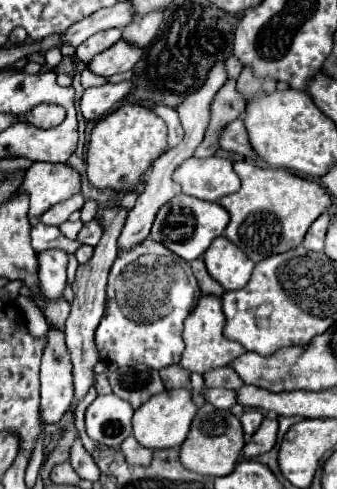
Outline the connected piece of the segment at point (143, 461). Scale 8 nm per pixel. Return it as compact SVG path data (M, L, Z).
M131 435L121 443L121 451L125 455L125 461L129 465L139 465L139 467L149 467L153 461L153 449L147 449L137 443L137 439Z

